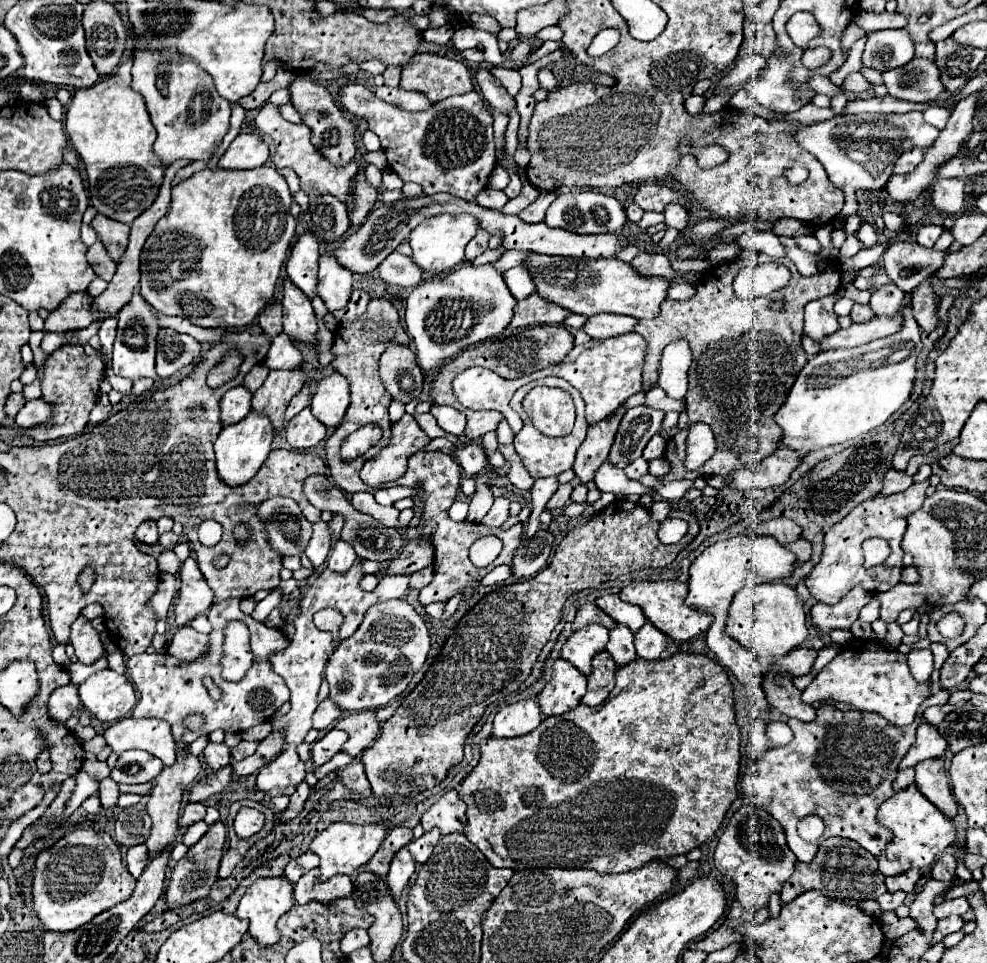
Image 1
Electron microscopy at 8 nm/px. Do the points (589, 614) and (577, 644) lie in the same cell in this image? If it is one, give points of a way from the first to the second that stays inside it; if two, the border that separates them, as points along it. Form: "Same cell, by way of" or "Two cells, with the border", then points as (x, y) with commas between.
Two cells, with the border (574, 631), (582, 630), (583, 628), (589, 627), (591, 624), (600, 624), (602, 627), (606, 628), (606, 631), (609, 631)

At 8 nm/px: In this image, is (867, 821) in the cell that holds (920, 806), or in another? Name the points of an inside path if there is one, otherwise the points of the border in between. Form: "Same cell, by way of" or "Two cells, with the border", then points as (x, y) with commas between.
Two cells, with the border (878, 857), (883, 853), (887, 844), (893, 840), (894, 834), (879, 822), (877, 814), (881, 804), (885, 800), (892, 798), (896, 793)

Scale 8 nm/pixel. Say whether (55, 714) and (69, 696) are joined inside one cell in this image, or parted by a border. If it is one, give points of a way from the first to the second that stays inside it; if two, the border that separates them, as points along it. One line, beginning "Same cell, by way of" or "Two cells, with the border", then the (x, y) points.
Same cell, by way of (59, 704)

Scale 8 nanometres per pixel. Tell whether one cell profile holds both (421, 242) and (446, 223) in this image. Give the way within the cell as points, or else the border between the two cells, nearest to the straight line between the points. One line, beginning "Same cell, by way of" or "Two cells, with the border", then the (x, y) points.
Same cell, by way of (433, 234)

